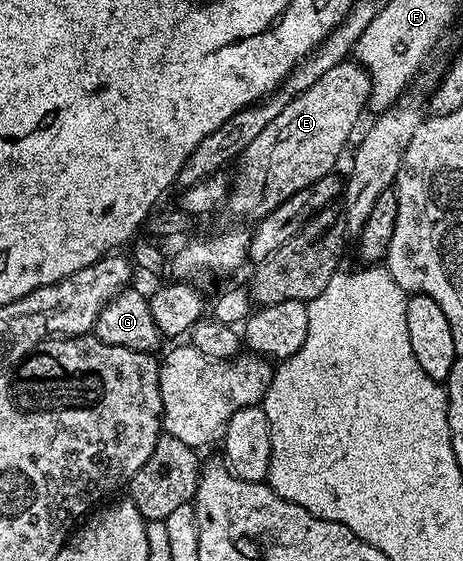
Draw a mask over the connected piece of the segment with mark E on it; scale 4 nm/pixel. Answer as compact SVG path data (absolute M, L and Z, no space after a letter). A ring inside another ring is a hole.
M349 61L349 63L336 63L333 67L326 68L325 71L301 93L301 95L297 95L297 93L293 94L289 103L282 109L282 113L279 113L274 121L266 125L266 129L262 130L262 133L260 133L258 137L255 137L254 141L246 145L244 151L239 156L238 164L240 163L240 172L238 172L237 175L235 173L234 178L231 180L231 191L228 194L226 210L228 209L229 213L236 219L252 219L251 221L259 221L264 215L270 214L280 203L286 201L290 197L294 197L294 193L298 193L302 189L313 186L322 177L333 174L334 168L332 168L332 166L339 161L340 154L343 153L344 146L347 145L348 138L351 137L352 130L355 129L356 122L360 119L360 114L365 114L371 92L372 78L368 75L368 70L355 61Z

